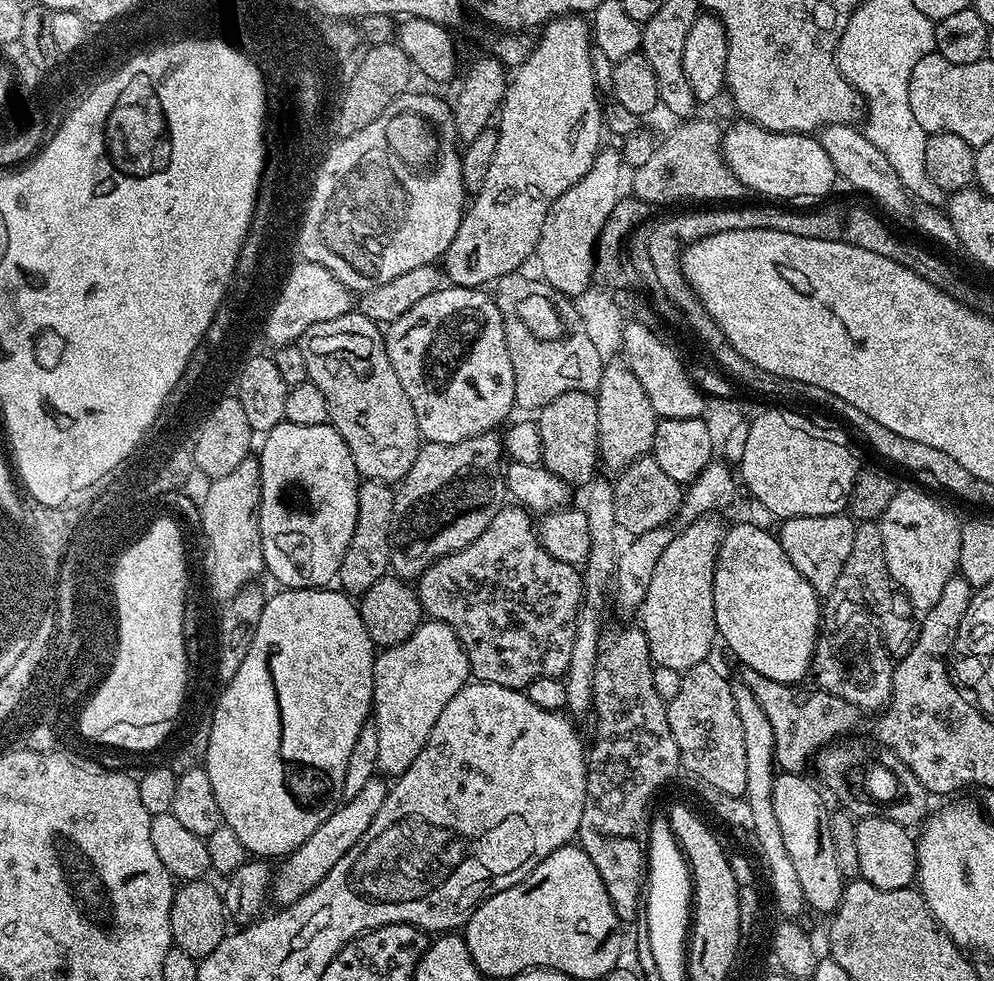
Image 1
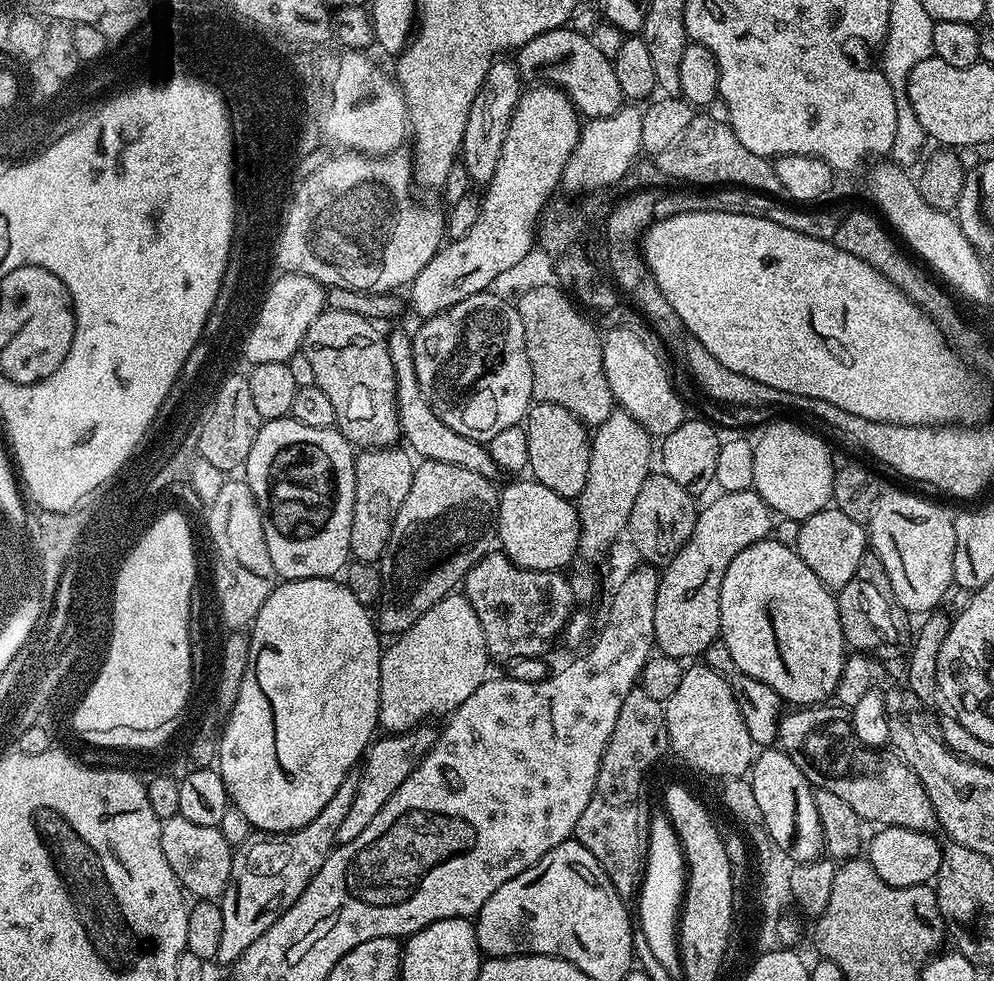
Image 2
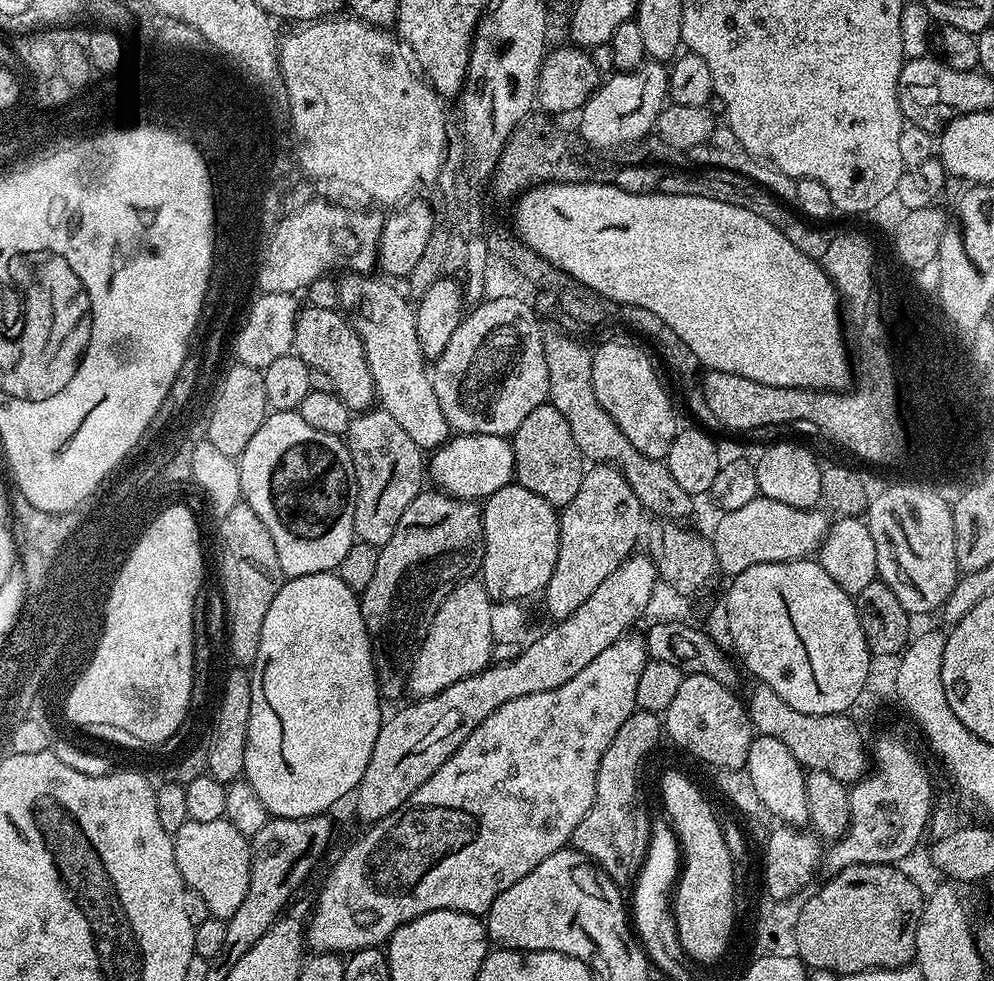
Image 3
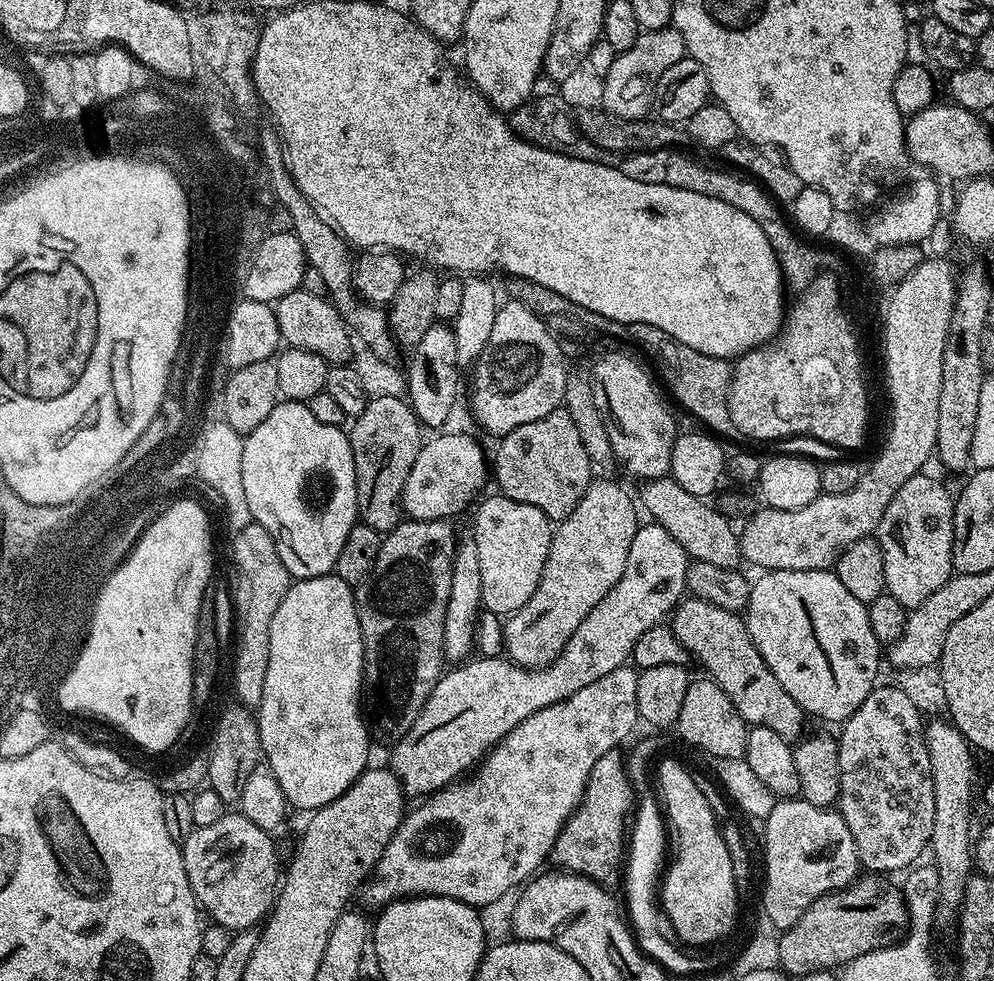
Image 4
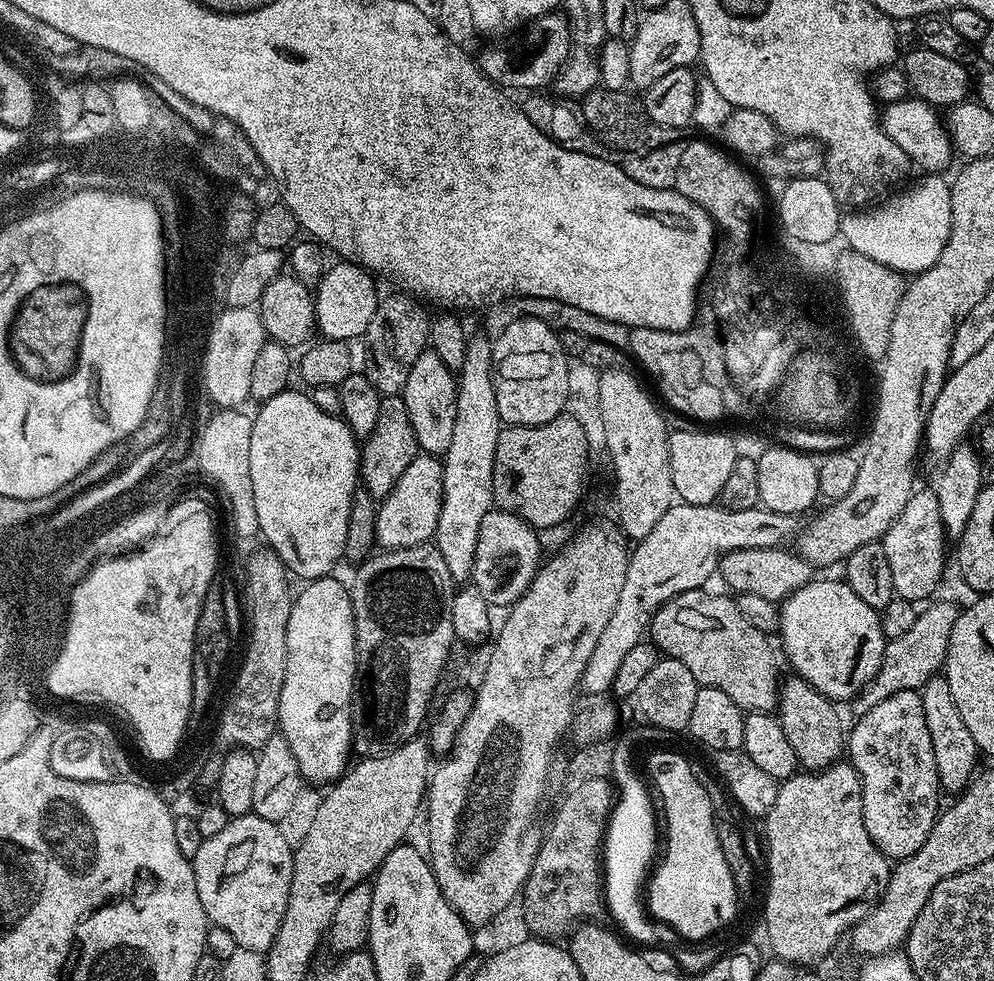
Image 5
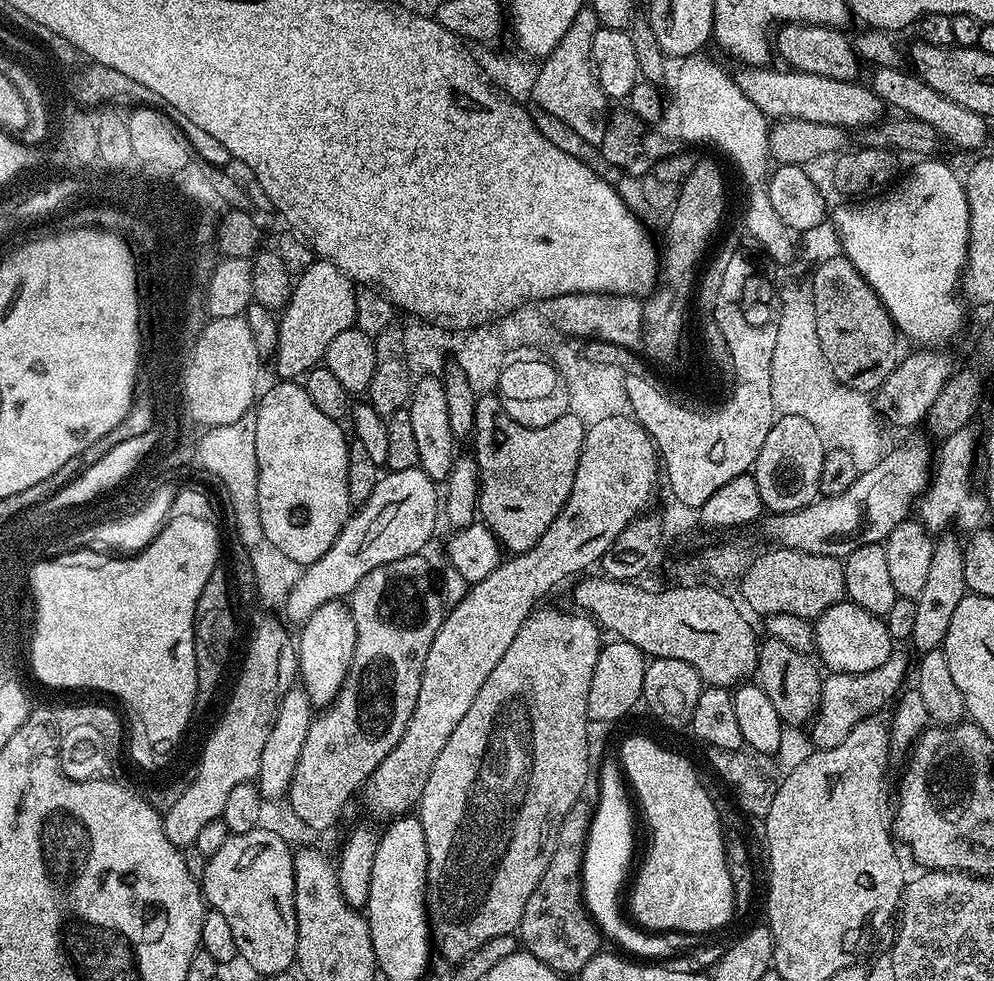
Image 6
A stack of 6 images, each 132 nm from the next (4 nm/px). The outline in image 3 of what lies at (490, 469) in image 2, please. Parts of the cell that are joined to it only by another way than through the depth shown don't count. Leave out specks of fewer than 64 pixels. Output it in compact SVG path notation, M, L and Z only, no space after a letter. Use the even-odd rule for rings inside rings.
M344 274L341 277L335 285L338 304L350 317L352 327L360 336L370 374L374 378L379 407L398 421L398 426L410 434L410 439L421 450L441 448L450 438L450 429L442 414L442 406L438 406L430 368L418 342L413 301L408 301L392 285L395 283L387 279L375 280L372 274Z

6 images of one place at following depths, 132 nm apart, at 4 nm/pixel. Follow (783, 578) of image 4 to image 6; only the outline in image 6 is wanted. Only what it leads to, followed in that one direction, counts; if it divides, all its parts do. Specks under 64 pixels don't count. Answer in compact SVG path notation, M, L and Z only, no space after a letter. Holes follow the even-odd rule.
M845 598L839 604L830 606L814 621L816 629L815 655L820 656L819 663L829 673L833 672L865 672L874 670L890 658L894 651L894 641L883 619L852 603Z

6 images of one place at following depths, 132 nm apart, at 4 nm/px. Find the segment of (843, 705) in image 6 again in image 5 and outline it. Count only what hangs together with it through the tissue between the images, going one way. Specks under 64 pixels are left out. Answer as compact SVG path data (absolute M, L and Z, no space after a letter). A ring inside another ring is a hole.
M935 600L924 606L929 608L921 607L917 611L914 626L909 632L885 643L882 666L878 666L878 674L874 674L867 688L863 688L851 701L850 707L856 711L856 714L873 710L878 702L885 701L890 695L899 691L923 688L931 676L937 675L943 669L944 659L950 646L950 630L954 630L958 608L948 600Z

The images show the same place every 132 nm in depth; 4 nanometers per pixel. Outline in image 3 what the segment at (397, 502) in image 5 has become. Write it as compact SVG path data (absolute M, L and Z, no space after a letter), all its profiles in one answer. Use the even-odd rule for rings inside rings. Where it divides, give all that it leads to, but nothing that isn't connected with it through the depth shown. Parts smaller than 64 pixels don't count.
M465 432L449 438L441 448L431 453L426 464L426 472L433 485L439 486L450 496L457 496L459 500L480 502L494 490L502 490L502 486L513 483L514 450L509 437L494 434L474 434Z

